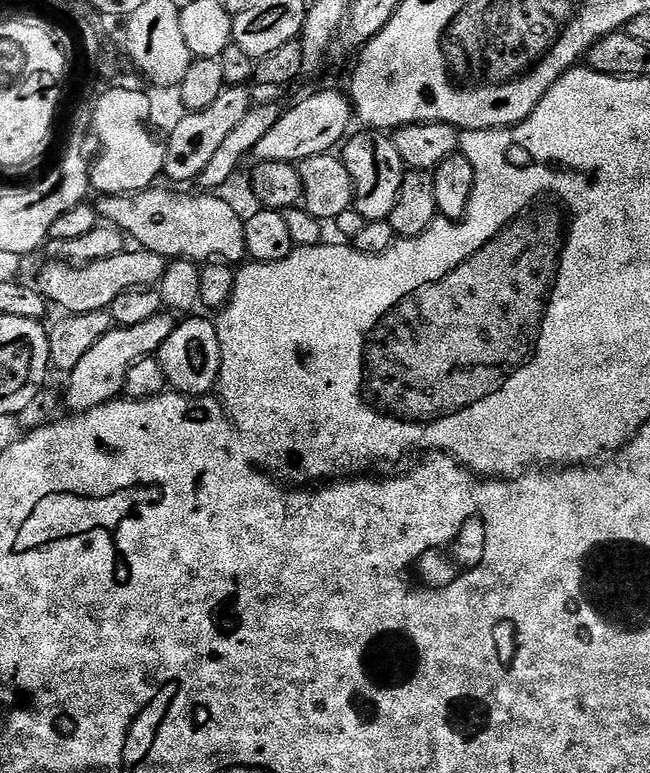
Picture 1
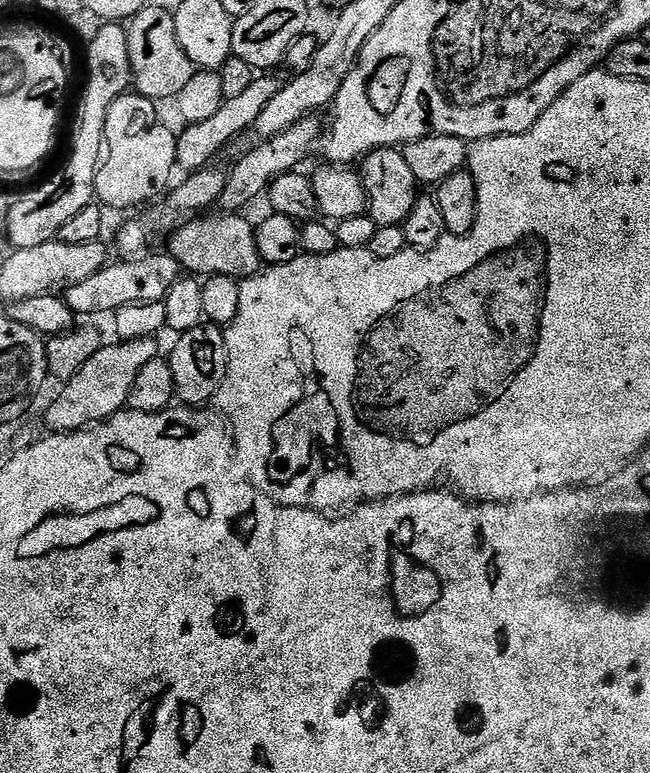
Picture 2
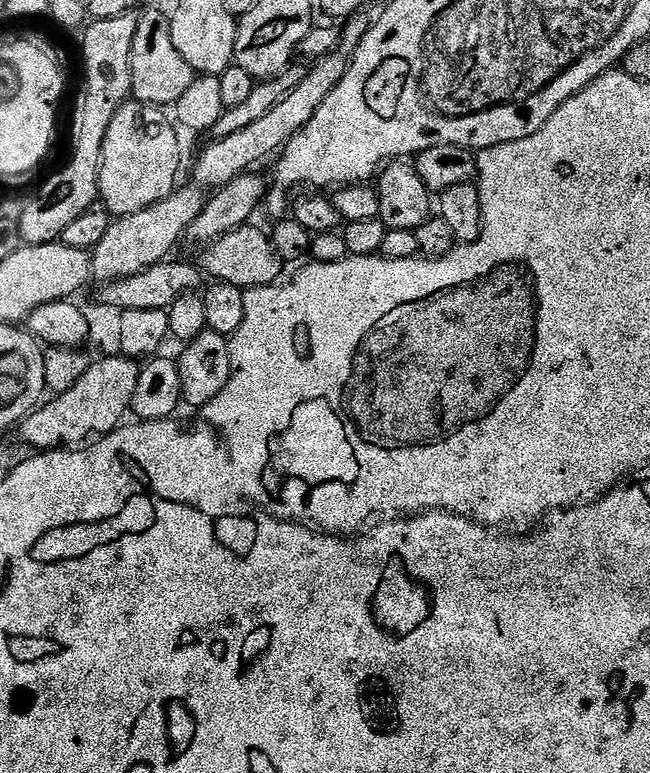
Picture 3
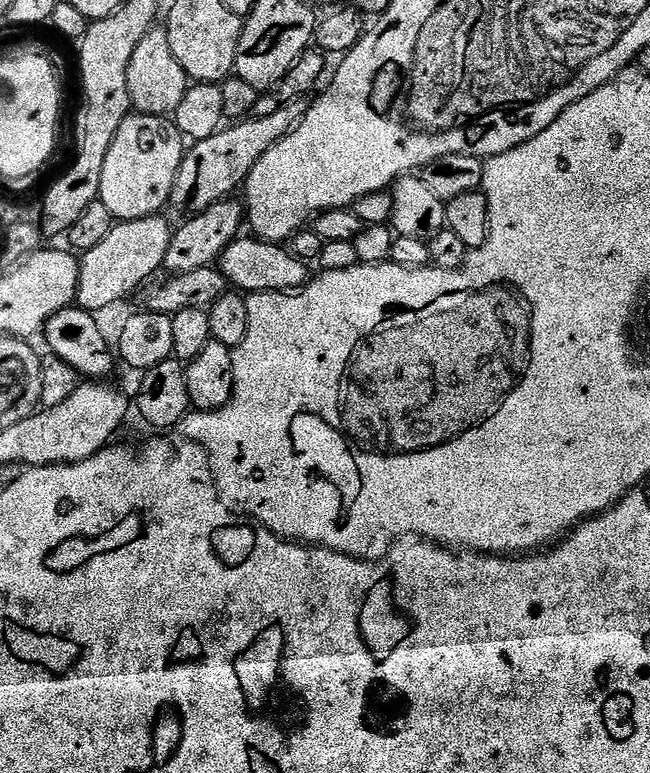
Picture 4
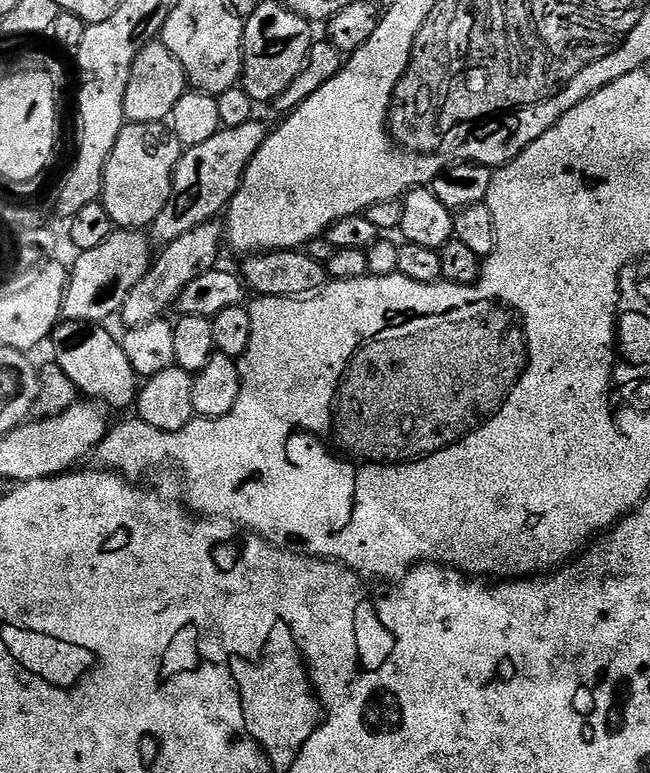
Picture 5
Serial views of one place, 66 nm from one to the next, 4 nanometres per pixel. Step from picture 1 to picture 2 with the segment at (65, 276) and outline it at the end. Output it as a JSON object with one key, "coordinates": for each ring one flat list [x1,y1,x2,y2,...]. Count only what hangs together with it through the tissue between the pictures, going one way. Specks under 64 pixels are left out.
{"coordinates":[[170,254,164,256,148,256,133,259,128,264,109,263,100,272,90,278,71,285,67,289,66,301,72,311,81,316,92,316,95,312,115,313,116,309,127,304,147,302,158,304,167,298,167,292,182,276,182,265]]}

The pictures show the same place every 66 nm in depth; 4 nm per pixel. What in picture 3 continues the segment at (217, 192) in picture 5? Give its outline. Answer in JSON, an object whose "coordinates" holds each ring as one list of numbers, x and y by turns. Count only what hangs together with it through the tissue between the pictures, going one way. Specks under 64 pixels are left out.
{"coordinates":[[331,54,317,59,311,65,312,72,310,68,302,83,294,86,294,90,283,96,270,110,270,114,258,118,258,122,250,122,250,126,238,130,238,134,213,139,213,144,201,154,200,161,196,164,195,183,212,190,219,190,234,178,245,175,251,169,248,167,258,163,263,156,268,156,271,152,279,153,300,129,310,123,318,106,326,102,328,95,336,89,338,82,346,74,350,63,349,57,338,55]]}

